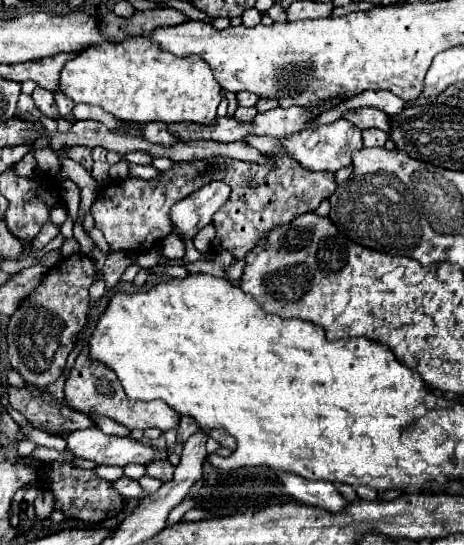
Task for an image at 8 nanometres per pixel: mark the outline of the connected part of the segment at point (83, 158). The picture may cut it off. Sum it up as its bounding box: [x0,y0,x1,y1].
[68,147,92,171]

